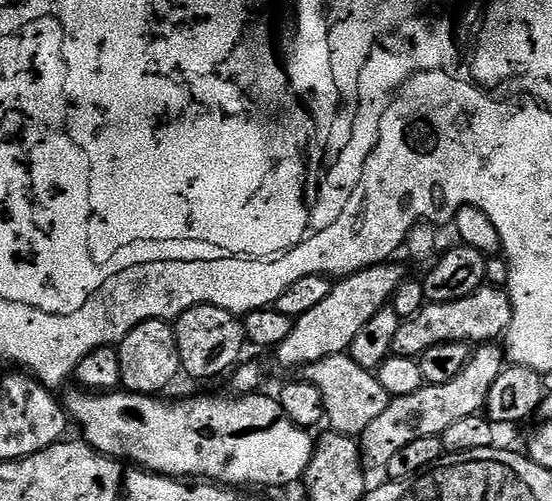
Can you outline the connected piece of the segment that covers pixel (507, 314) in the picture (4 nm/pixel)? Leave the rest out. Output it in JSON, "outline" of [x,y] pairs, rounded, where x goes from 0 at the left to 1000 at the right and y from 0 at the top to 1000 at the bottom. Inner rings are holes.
{"outline":[[[877,569],[864,583],[842,591],[842,599],[813,599],[812,603],[774,603],[746,635],[728,637],[719,655],[719,671],[712,671],[710,707],[736,715],[761,715],[777,695],[792,695],[795,687],[815,683],[850,683],[855,687],[897,687],[917,669],[922,647],[929,647],[929,607],[926,587],[900,571]]]}

